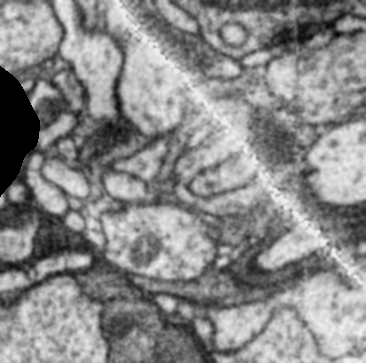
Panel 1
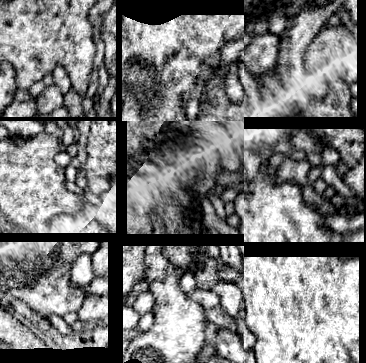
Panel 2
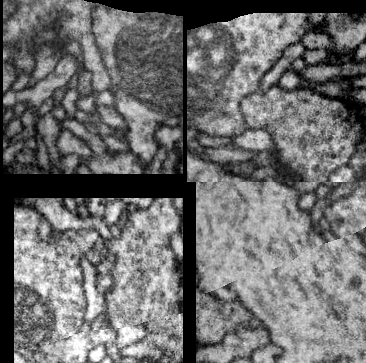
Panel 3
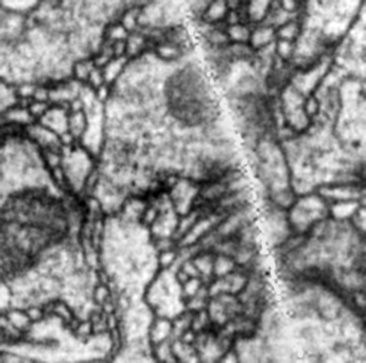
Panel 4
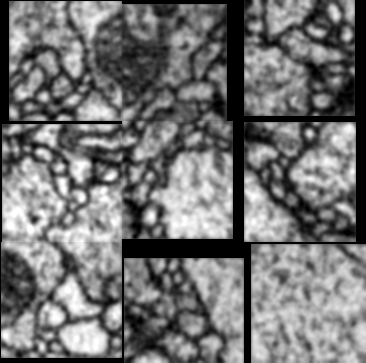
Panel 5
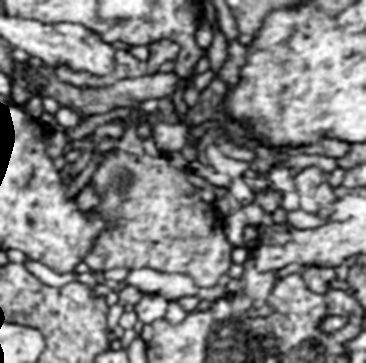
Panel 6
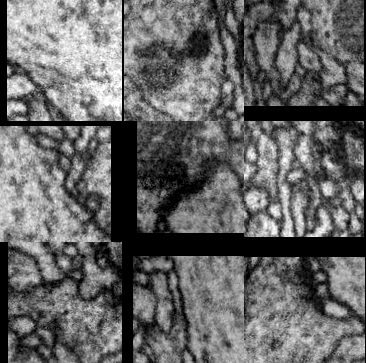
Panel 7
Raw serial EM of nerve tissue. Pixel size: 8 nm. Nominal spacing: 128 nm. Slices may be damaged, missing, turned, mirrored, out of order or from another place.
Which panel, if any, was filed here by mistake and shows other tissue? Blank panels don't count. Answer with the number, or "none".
1

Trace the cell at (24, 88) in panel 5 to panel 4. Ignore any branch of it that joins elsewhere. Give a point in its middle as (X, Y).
(56, 119)

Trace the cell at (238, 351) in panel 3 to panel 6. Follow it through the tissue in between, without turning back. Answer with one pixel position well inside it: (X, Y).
(314, 176)

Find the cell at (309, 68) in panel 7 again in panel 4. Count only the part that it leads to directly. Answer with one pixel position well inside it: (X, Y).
(77, 121)

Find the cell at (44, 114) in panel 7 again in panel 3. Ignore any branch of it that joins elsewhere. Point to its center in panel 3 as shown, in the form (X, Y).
(265, 359)

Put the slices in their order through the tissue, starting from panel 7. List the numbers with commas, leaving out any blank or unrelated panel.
7, 3, 5, 2, 6, 4

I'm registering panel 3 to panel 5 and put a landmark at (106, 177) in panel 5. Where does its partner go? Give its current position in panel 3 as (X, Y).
(134, 212)

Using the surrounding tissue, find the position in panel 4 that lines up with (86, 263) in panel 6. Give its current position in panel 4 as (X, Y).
(114, 64)

